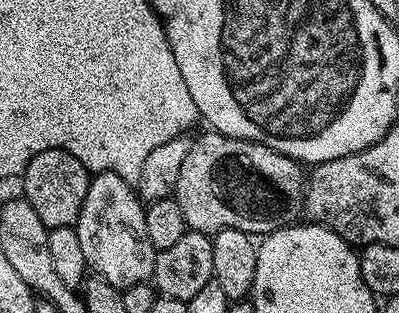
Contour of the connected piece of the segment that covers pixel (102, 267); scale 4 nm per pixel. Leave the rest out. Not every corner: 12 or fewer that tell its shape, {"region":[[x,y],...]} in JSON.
{"region":[[92,175],[75,229],[85,265],[120,291],[158,251],[130,183]]}

